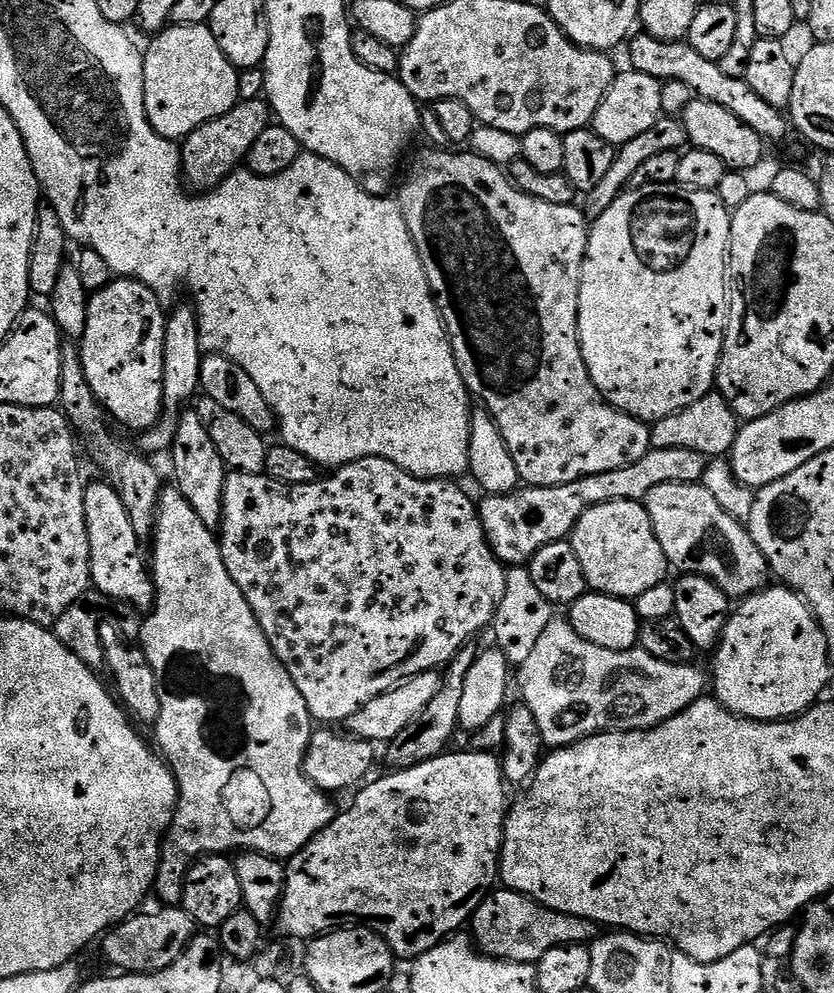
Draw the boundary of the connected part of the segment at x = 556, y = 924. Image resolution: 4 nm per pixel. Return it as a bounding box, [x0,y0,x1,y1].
[470,890,598,965]

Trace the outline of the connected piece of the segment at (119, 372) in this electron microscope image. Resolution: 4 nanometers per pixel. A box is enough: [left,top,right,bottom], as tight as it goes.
[78,278,166,434]

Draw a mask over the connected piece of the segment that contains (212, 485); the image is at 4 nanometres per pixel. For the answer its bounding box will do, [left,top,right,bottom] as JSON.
[170,409,228,529]

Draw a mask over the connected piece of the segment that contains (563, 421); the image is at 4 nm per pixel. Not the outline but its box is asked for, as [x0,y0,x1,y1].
[398,150,653,488]

